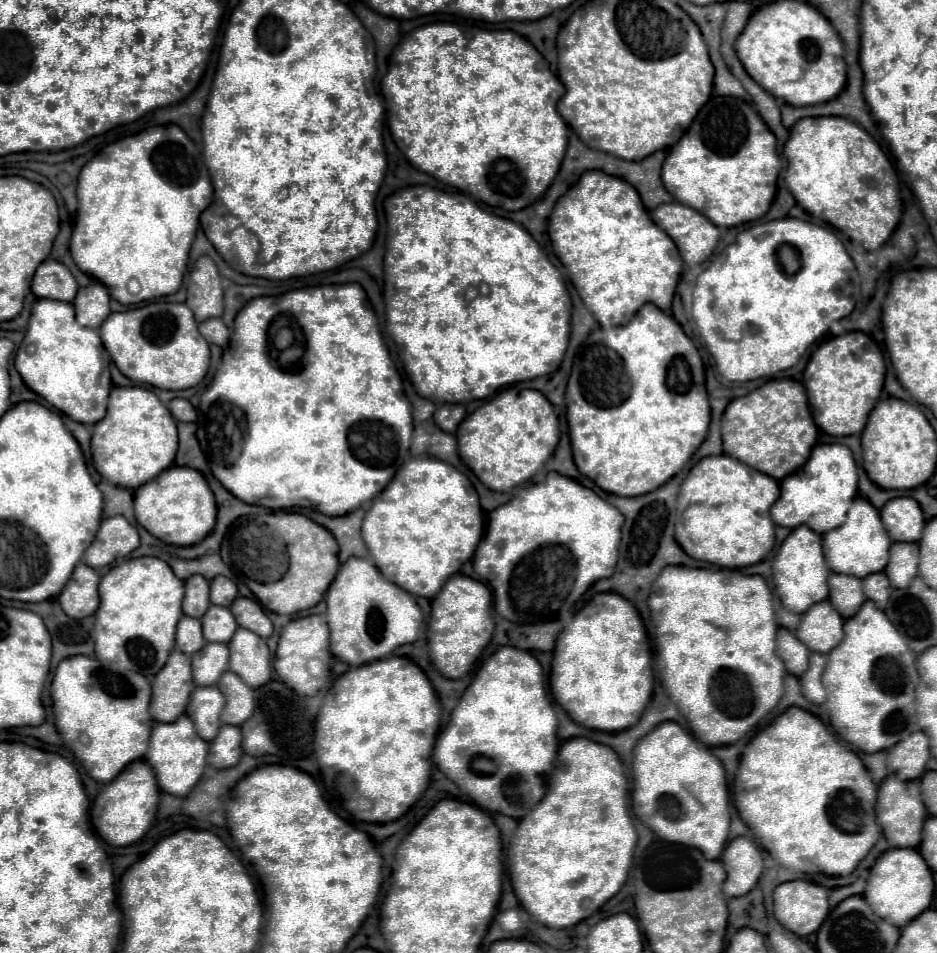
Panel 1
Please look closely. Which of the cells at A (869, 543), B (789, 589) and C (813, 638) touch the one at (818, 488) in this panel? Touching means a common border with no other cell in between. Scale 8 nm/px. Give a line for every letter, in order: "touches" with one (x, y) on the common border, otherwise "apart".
A: touches (844, 517)
B: touches (810, 528)
C: apart

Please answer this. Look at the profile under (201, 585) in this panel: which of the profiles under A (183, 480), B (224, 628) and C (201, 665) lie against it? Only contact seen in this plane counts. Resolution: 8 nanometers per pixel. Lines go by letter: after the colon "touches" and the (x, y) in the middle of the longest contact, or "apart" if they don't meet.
A: apart
B: touches (205, 612)
C: apart

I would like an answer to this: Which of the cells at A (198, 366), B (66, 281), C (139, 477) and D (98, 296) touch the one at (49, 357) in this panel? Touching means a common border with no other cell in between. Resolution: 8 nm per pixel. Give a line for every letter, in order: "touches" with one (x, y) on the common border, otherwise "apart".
A: touches (103, 345)
B: touches (54, 300)
C: touches (106, 407)
D: touches (78, 321)

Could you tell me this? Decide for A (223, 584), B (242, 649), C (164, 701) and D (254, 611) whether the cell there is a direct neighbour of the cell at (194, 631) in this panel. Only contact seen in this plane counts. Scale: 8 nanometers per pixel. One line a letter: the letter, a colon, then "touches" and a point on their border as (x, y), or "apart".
A: apart
B: apart
C: touches (182, 651)
D: apart

